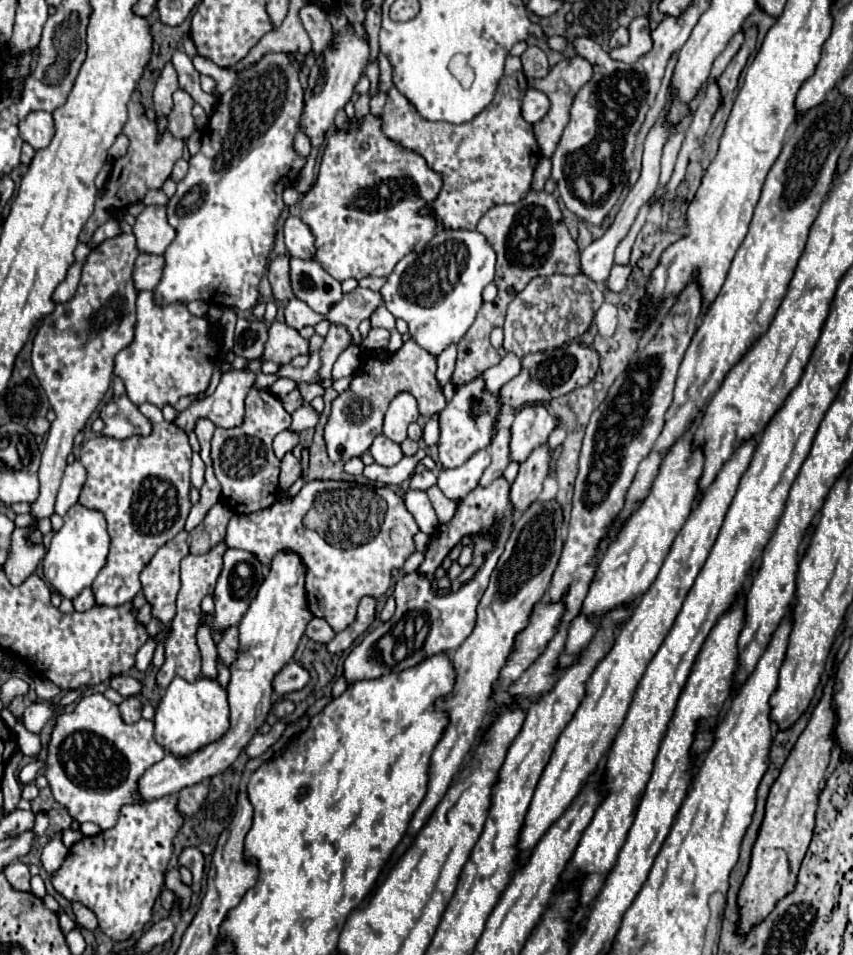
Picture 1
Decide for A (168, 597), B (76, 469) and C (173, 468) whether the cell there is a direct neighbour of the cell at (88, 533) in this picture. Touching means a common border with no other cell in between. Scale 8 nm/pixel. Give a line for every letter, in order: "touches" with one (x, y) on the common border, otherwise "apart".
A: apart
B: touches (69, 508)
C: touches (107, 534)

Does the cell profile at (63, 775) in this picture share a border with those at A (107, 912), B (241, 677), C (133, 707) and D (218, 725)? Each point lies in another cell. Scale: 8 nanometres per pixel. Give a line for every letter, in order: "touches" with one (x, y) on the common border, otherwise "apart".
A: touches (119, 814)
B: touches (144, 774)
C: touches (124, 720)
D: touches (155, 739)

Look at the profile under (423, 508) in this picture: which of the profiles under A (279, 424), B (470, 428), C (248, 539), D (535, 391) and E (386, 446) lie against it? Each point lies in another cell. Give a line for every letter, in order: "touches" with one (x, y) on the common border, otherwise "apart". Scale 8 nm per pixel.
A: apart
B: apart
C: touches (410, 512)
D: apart
E: apart

